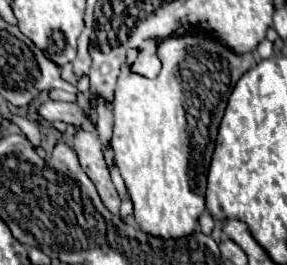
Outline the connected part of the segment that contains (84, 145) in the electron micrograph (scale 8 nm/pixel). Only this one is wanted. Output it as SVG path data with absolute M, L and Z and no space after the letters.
M78 129L76 135L74 135L74 151L80 157L82 169L86 171L86 175L96 185L106 209L110 213L118 215L120 197L118 197L116 187L110 179L110 171L104 163L104 155L102 155L102 149L100 149L100 137L96 133L88 133L88 131Z

